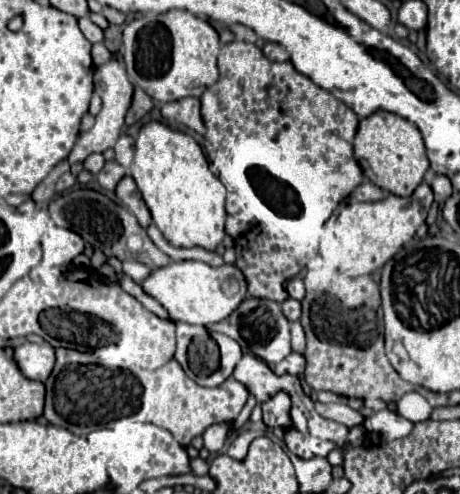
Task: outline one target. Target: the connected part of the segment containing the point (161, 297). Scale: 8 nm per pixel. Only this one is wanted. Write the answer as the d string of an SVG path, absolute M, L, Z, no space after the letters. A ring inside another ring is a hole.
M198 260L170 262L164 268L152 270L138 284L148 296L156 298L168 310L172 320L200 324L200 326L228 318L240 306L242 298L246 298L246 280L242 278L242 272L230 264L214 268Z

